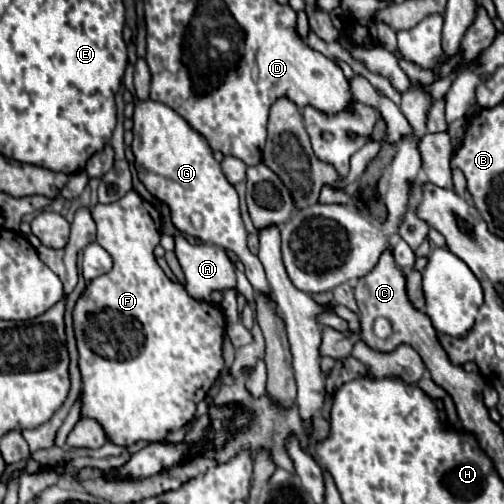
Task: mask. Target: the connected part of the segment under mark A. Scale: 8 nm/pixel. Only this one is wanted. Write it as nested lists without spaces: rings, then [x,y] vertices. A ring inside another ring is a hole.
[[[176,236],[174,238],[176,246],[174,246],[174,254],[182,266],[184,272],[184,290],[194,298],[194,300],[204,300],[210,302],[212,292],[220,290],[228,290],[236,286],[236,272],[235,265],[230,262],[230,258],[226,256],[224,248],[220,246],[212,246],[212,244],[190,244],[184,236]]]

